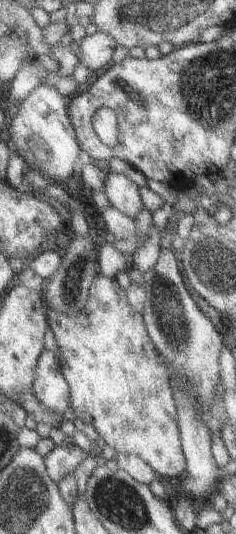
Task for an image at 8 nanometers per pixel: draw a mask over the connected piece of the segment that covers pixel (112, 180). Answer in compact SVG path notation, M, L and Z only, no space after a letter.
M109 171L105 177L103 192L113 208L134 219L143 207L138 196L138 188L125 175Z

